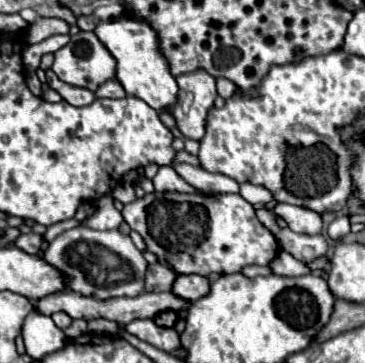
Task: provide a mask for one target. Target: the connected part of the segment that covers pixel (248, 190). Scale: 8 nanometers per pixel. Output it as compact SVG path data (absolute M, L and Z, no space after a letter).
M243 183L241 185L241 197L245 201L249 201L251 205L259 205L259 203L267 203L271 201L271 193L265 189L265 187L257 187L257 185L251 185L251 183Z

